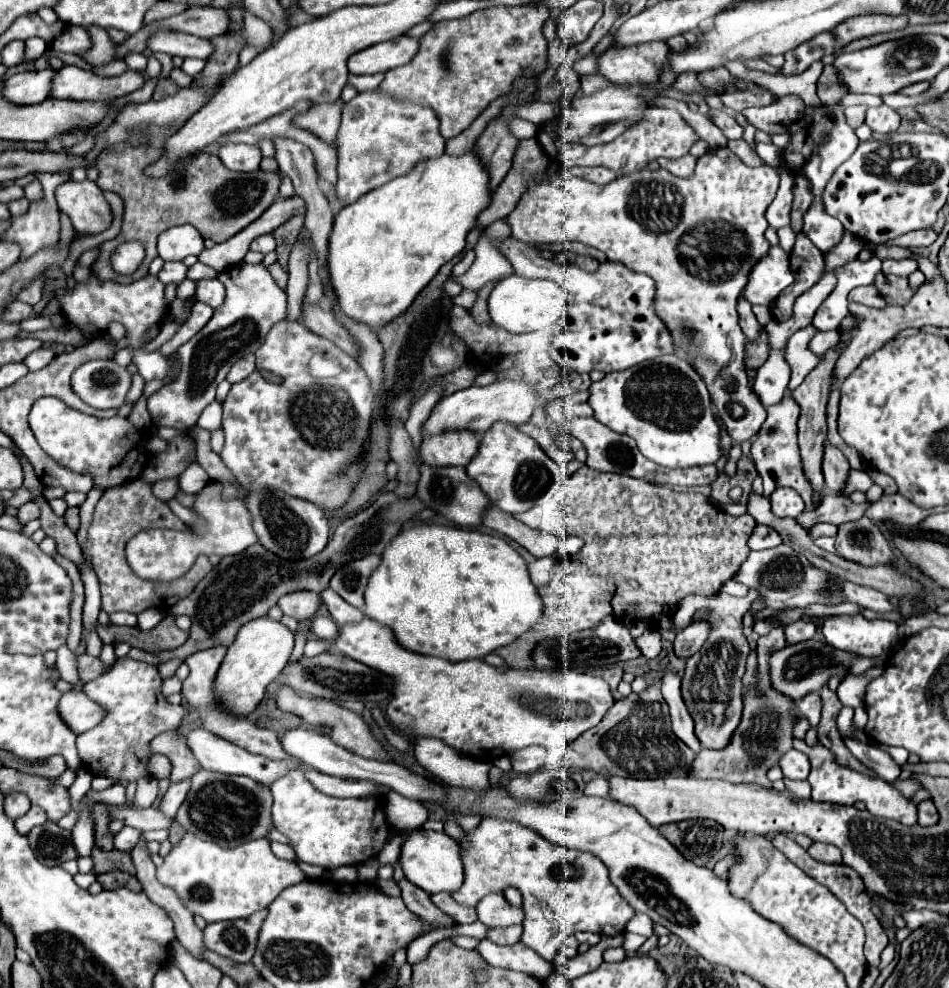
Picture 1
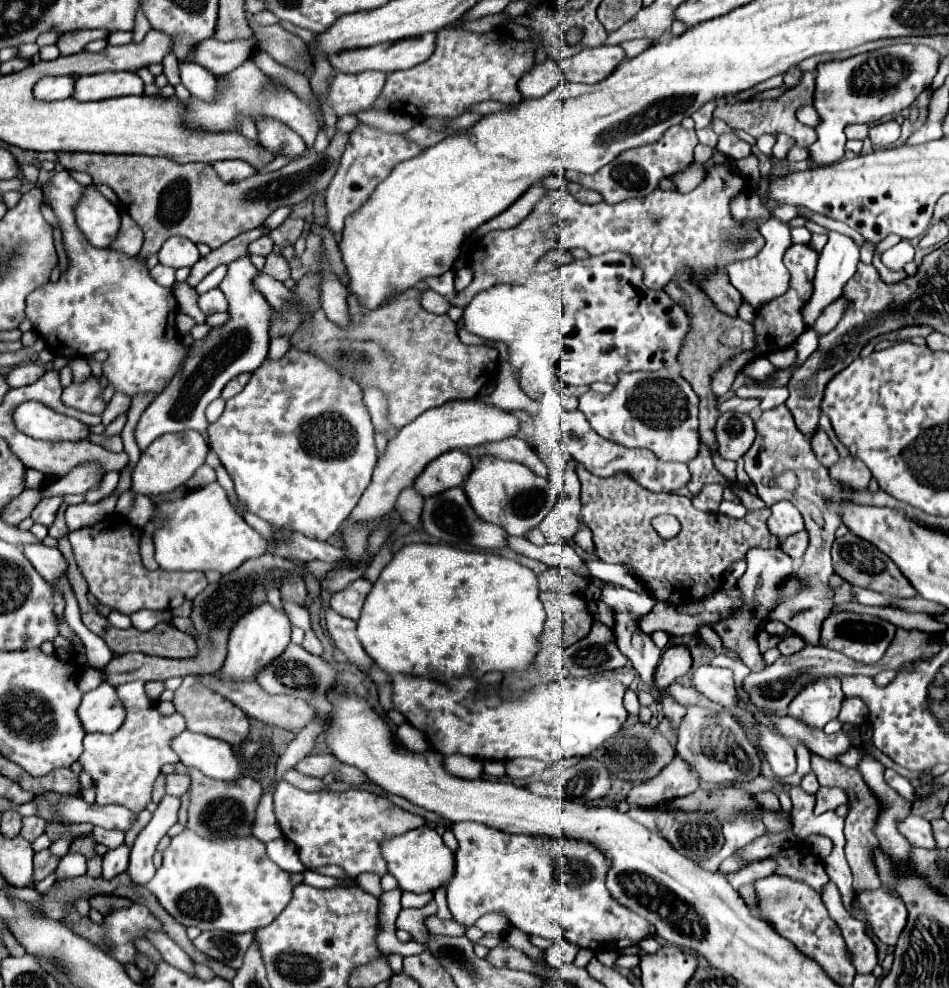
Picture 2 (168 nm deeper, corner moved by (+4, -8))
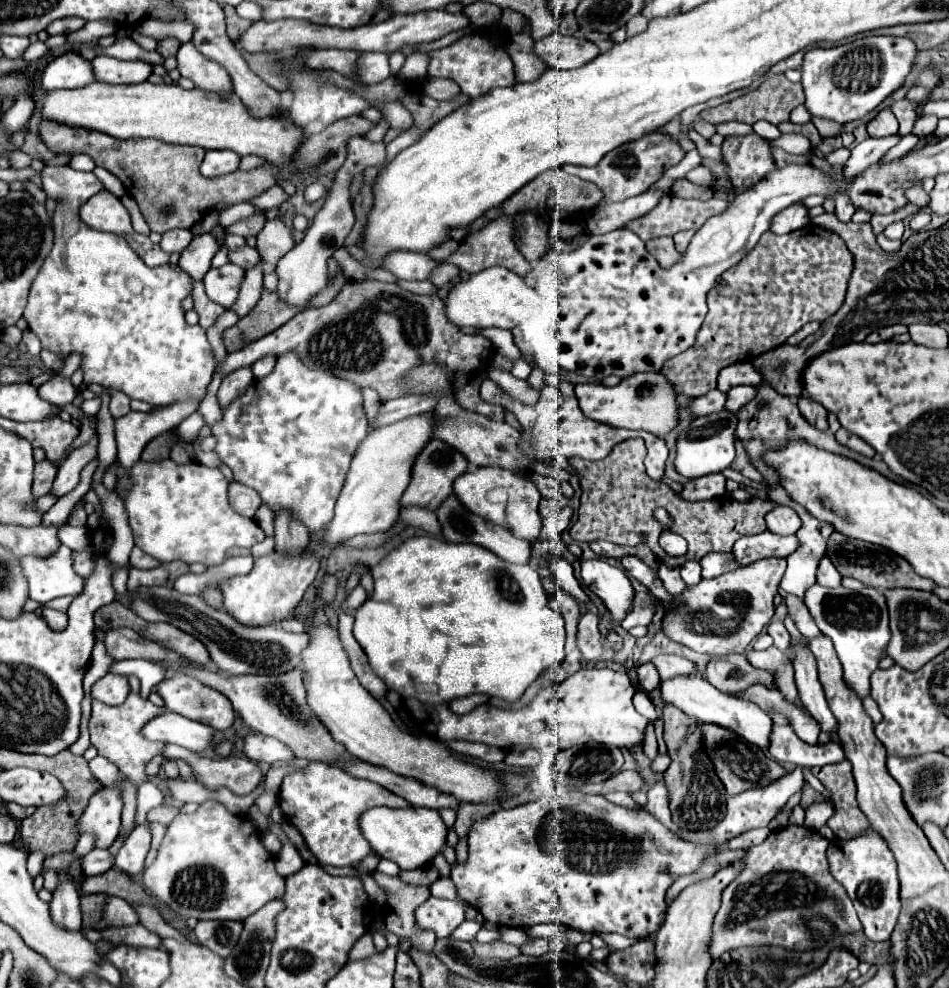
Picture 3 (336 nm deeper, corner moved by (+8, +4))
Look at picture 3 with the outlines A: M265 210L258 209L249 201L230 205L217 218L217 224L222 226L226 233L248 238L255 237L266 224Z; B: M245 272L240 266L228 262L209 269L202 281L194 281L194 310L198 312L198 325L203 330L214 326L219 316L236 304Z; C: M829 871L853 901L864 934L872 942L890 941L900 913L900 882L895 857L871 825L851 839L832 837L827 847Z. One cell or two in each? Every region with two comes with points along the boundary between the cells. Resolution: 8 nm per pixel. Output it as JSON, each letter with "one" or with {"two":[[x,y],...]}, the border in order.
{"A":{"two":[[258,210],[234,221],[225,230]]},"B":{"two":[[203,281],[206,295],[225,309]]},"C":"one"}

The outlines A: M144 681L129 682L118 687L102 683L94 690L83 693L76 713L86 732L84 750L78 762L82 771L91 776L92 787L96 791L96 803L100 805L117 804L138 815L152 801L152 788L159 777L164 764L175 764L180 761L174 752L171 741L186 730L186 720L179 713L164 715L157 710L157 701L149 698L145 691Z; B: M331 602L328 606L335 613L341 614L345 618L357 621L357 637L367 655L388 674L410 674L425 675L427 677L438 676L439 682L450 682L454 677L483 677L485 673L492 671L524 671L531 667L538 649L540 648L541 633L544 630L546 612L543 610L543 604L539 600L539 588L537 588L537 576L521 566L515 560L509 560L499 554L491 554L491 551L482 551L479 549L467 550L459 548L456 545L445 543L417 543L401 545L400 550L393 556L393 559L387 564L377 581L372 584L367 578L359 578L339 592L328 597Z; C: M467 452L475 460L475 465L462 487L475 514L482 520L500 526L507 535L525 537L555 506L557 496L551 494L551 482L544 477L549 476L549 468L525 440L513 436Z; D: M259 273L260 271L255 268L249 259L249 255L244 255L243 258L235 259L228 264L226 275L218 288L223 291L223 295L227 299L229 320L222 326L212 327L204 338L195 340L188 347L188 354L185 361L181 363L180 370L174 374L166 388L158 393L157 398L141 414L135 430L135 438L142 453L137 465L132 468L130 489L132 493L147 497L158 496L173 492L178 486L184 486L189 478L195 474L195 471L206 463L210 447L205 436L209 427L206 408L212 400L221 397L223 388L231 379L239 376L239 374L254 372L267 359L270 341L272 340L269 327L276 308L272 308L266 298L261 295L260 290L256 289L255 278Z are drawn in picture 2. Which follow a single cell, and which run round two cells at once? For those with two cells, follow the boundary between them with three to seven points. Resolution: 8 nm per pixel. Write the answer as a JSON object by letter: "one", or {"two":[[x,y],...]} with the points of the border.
{"A":{"two":[[116,687],[116,698],[125,712],[120,726],[110,733],[89,732],[86,734]]},"B":{"two":[[373,584],[362,603],[360,614],[356,620]]},"C":{"two":[[475,460],[486,455],[508,458],[526,465],[543,477]]},"D":{"two":[[204,434],[195,429],[187,428],[181,431],[163,433],[142,451]]}}

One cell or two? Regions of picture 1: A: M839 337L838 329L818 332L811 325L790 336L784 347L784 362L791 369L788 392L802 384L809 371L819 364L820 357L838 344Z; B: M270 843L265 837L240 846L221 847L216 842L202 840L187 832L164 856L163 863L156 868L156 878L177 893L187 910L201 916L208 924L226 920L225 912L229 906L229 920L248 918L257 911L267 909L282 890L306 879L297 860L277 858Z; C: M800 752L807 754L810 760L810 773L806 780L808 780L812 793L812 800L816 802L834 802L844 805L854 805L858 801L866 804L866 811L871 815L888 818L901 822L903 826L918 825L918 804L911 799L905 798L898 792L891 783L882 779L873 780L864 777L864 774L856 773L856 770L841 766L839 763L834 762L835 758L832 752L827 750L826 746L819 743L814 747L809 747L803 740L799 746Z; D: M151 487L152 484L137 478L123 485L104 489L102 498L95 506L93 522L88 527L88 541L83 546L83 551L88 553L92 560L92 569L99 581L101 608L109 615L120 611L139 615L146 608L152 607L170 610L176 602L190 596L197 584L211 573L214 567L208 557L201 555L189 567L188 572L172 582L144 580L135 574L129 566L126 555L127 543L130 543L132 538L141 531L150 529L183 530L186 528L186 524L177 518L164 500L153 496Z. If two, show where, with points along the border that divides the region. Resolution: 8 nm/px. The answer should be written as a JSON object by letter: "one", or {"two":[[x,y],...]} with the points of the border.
{"A":{"two":[[817,331],[807,344],[807,347],[819,357]]},"B":"one","C":"one","D":"one"}

